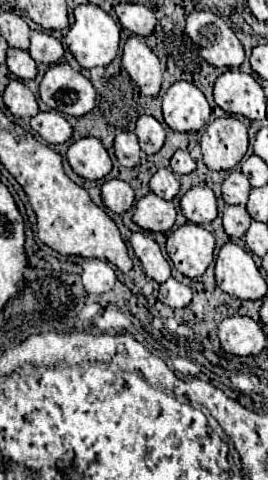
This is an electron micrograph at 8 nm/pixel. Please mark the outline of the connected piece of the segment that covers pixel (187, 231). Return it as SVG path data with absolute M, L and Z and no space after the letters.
M186 223L172 231L166 243L166 253L182 275L196 279L204 275L212 263L214 247L216 241L210 231L206 231L202 225Z

